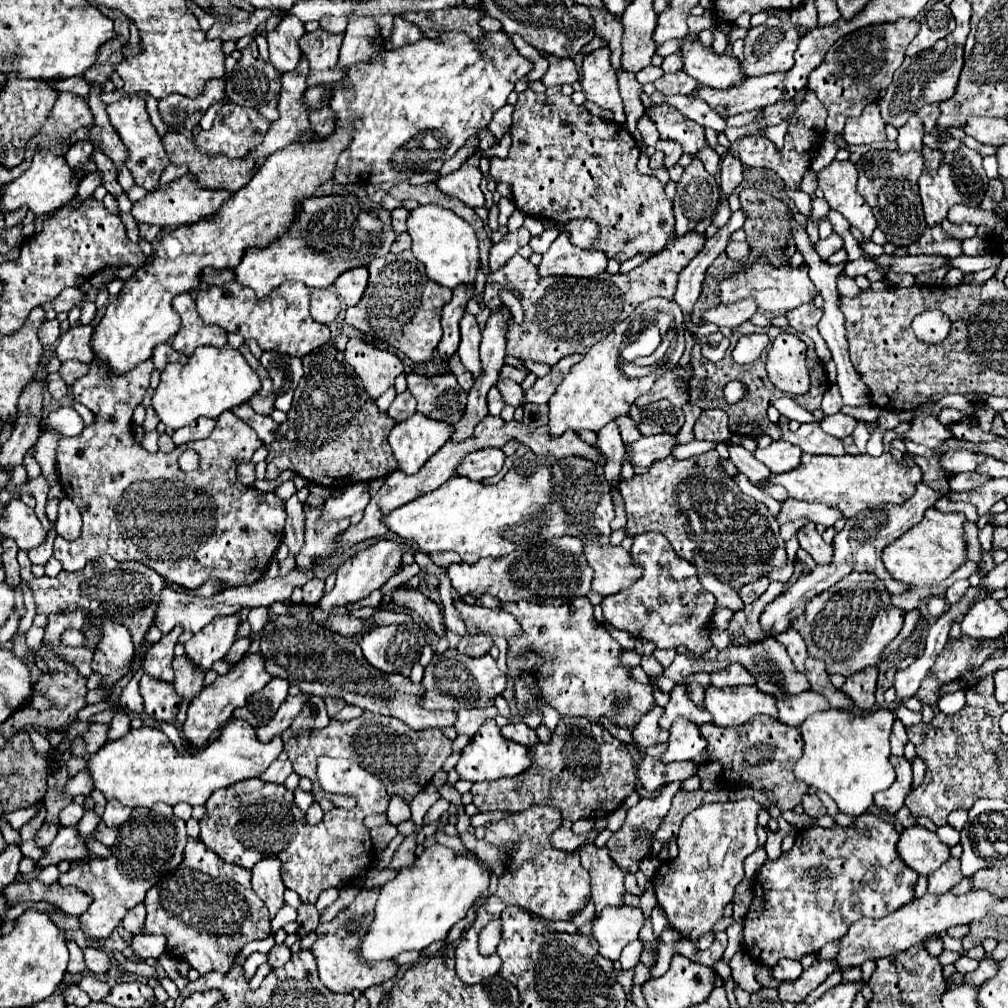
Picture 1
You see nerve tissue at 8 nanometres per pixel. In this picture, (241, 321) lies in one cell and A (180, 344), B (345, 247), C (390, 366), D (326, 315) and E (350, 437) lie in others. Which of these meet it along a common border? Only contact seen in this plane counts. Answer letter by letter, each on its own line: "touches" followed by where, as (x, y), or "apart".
A: touches (207, 322)
B: touches (274, 289)
C: apart
D: touches (310, 313)
E: touches (313, 350)

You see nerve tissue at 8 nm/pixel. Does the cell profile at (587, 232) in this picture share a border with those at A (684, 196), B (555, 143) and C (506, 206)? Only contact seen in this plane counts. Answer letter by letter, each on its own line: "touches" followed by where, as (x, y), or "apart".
A: apart
B: touches (588, 218)
C: apart

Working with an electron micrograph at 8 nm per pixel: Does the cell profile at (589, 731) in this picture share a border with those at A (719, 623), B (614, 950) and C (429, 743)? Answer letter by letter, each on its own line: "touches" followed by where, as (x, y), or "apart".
A: apart
B: apart
C: apart

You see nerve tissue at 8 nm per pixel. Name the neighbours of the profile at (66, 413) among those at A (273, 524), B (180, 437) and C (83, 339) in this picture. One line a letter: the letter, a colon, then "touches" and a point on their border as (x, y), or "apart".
A: touches (73, 435)
B: apart
C: apart

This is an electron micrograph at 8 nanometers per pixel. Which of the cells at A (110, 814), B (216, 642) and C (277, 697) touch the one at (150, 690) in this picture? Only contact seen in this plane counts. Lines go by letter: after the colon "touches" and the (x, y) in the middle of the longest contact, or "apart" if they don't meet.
A: apart
B: apart
C: apart

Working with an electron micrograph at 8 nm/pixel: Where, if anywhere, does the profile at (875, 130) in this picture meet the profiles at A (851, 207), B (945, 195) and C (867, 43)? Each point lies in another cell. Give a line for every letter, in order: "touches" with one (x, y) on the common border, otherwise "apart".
A: apart
B: apart
C: touches (856, 116)

